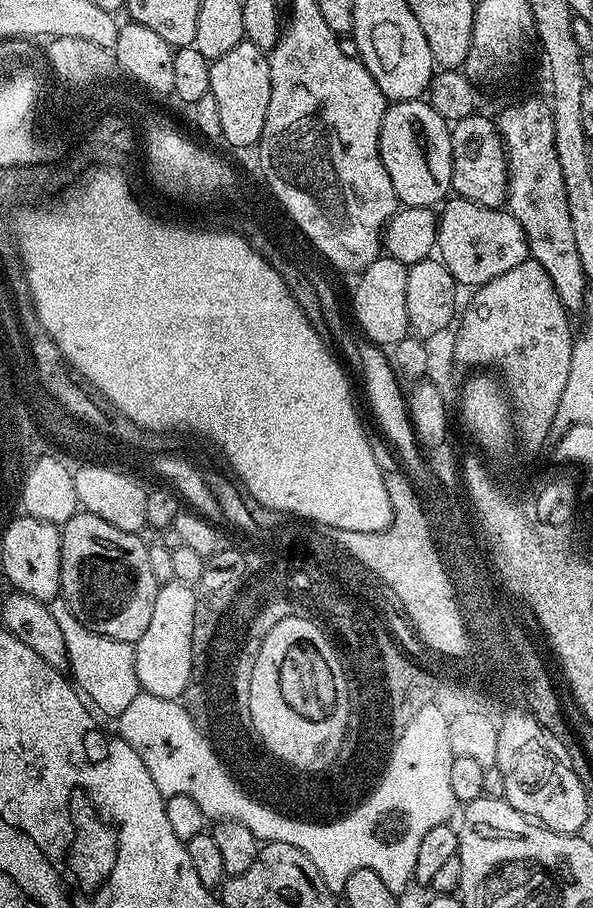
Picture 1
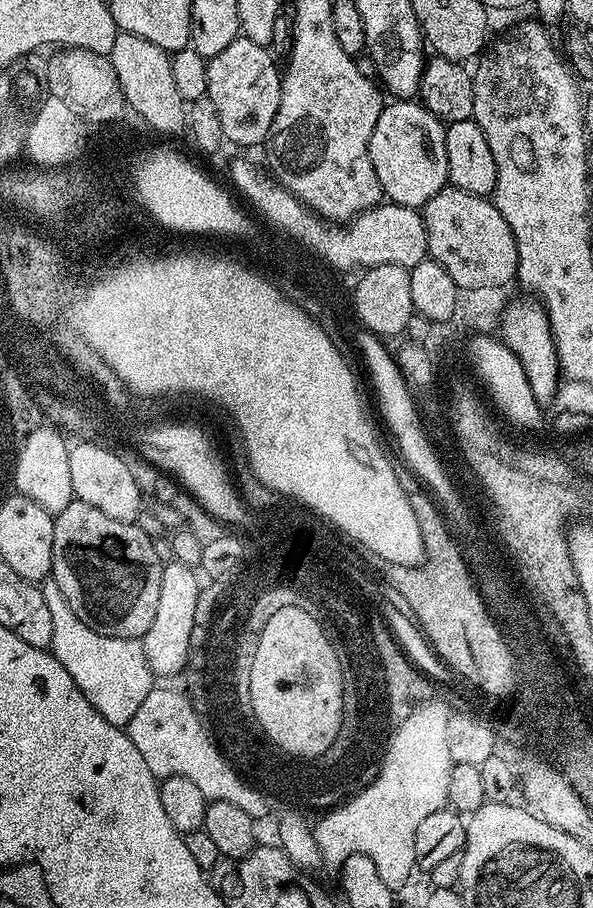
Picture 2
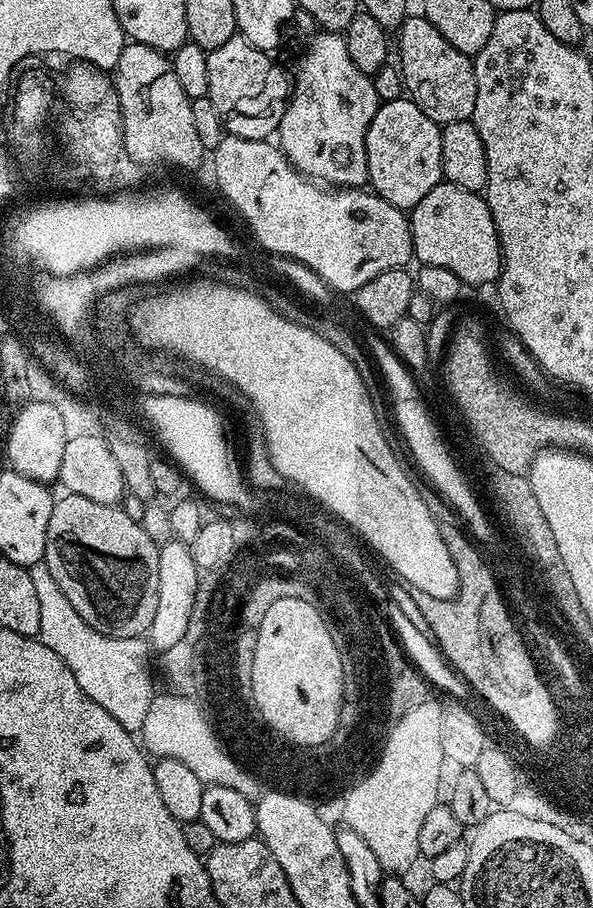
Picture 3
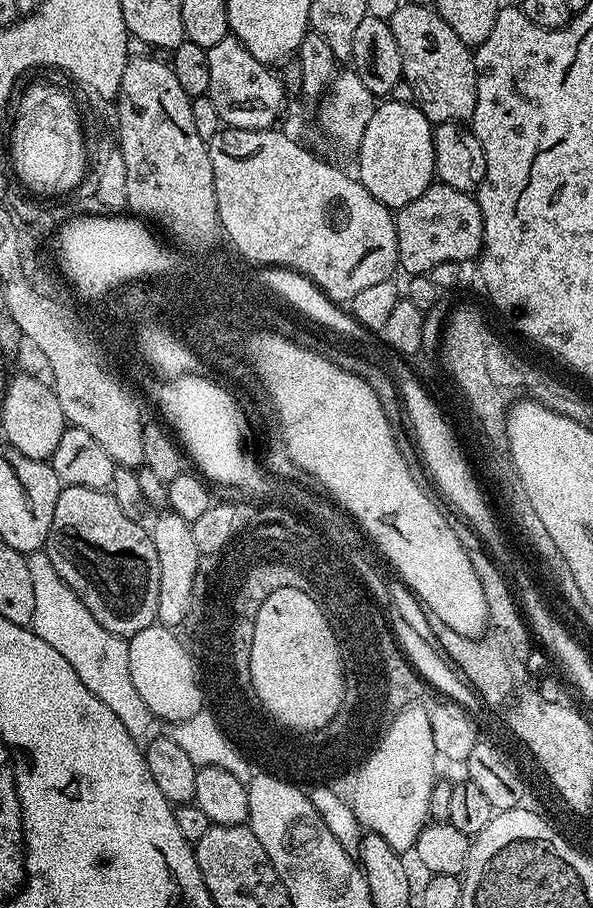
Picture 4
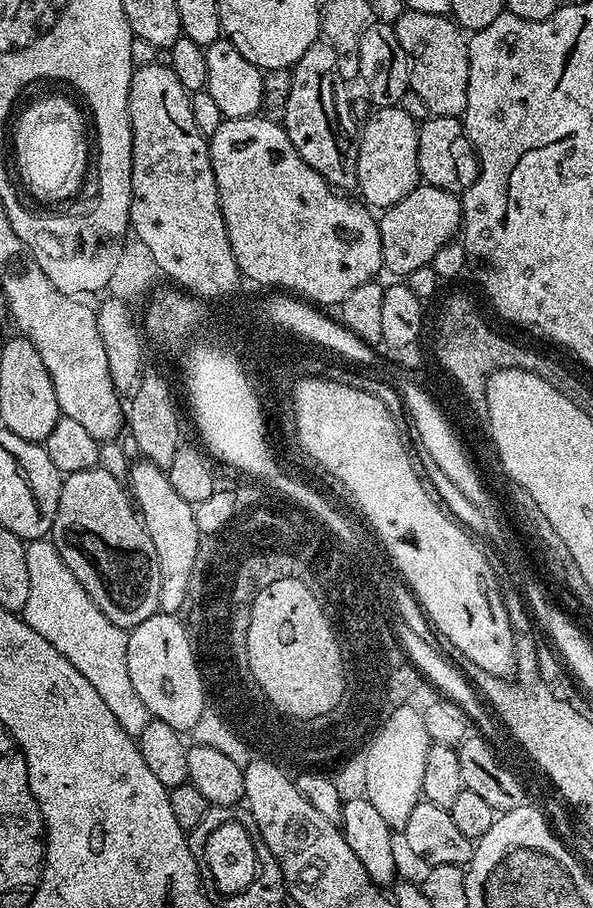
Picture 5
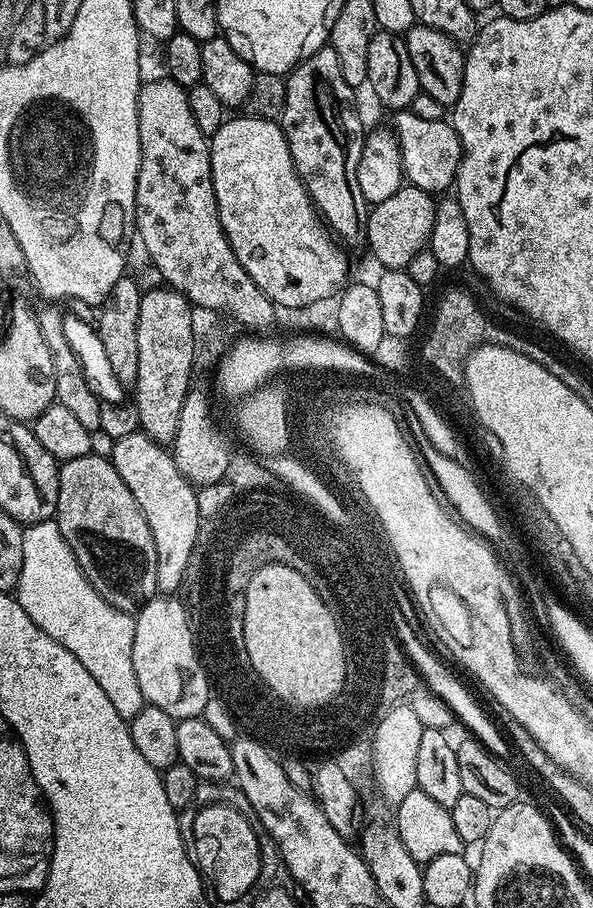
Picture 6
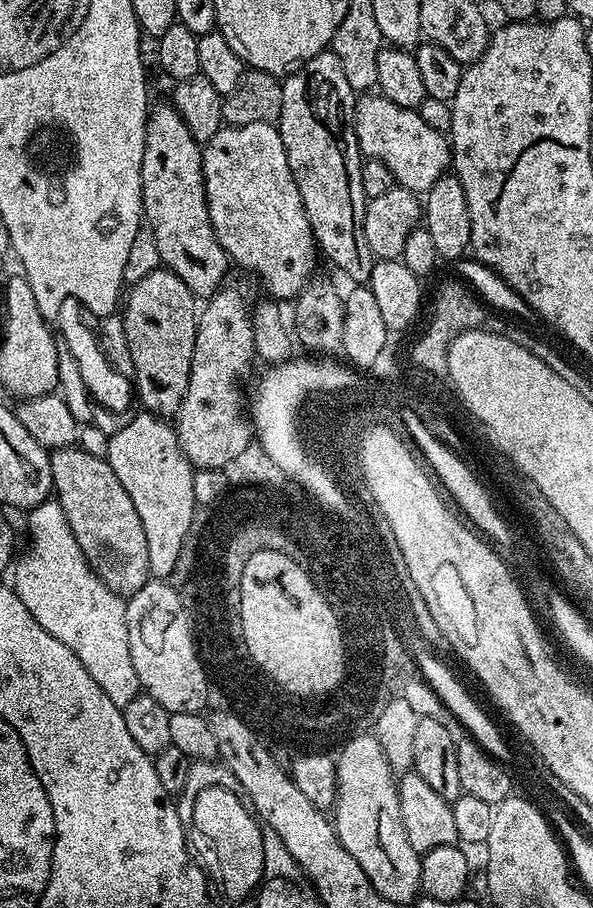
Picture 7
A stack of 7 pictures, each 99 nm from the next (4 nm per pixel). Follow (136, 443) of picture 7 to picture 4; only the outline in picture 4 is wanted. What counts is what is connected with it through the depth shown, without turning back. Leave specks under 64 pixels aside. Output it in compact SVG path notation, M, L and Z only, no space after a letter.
M172 511L150 524L150 535L154 542L154 551L158 553L158 614L157 621L165 628L179 629L190 610L194 574L198 574L198 546L194 546L194 534L189 521Z

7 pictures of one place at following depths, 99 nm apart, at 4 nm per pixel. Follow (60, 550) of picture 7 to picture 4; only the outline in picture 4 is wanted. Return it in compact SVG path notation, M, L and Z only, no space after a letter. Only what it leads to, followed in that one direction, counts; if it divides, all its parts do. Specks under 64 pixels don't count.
M43 550L30 552L27 553L27 557L30 578L34 585L34 618L30 625L32 632L38 634L38 638L42 638L42 642L54 646L54 650L58 650L58 654L62 654L62 658L66 658L66 662L70 662L70 666L74 666L74 674L78 674L78 678L82 678L82 686L86 686L86 690L90 690L90 694L94 694L94 698L98 698L98 702L102 702L102 706L110 706L110 710L117 716L118 722L122 722L122 726L126 726L126 730L132 736L147 737L149 735L147 732L151 730L152 724L154 725L154 717L150 706L146 706L146 702L142 702L138 689L130 678L128 640L106 630L106 626L102 626L98 622L98 618L94 618L94 614L90 614L90 610L86 610L86 606L82 606L82 598L78 598L78 594L74 594L74 590L70 590L70 586L66 586L66 582L62 582L62 574L58 574L58 570L54 570L54 562L50 562L47 552Z

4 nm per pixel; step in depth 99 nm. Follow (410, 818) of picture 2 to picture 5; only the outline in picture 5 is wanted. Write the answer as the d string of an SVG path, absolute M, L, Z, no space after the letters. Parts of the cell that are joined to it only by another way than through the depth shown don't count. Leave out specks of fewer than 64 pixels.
M415 703L404 708L404 712L396 712L396 716L392 716L392 720L387 720L387 723L388 727L384 728L384 732L380 732L380 740L372 744L366 777L366 796L370 802L374 802L378 814L386 818L388 827L400 830L403 829L406 818L410 818L410 810L414 810L414 806L422 799L422 774L426 774L426 754L430 741L426 734L426 722L422 722L422 711Z

